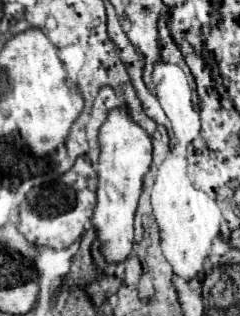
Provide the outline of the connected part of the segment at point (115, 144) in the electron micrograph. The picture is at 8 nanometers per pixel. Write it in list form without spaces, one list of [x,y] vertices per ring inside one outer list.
[[[113,109],[99,131],[99,187],[93,227],[97,229],[99,251],[107,263],[123,263],[133,249],[133,217],[143,187],[143,175],[151,165],[151,139],[123,109]]]

